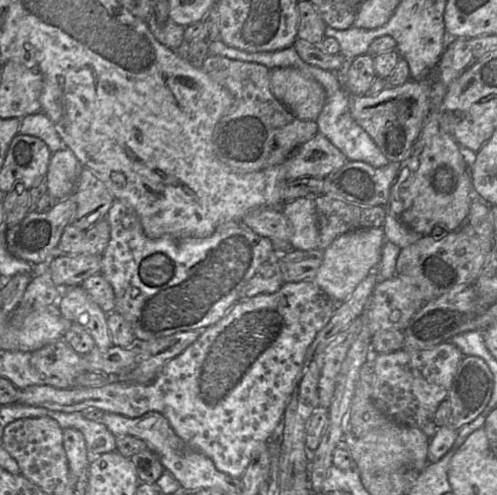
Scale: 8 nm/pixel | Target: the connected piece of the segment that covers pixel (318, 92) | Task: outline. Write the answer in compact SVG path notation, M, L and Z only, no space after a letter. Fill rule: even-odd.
M293 67L269 70L274 96L298 119L316 121L326 98L322 85Z

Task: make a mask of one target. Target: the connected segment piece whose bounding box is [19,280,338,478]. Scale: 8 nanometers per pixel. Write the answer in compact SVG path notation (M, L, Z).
M313 280L284 283L275 293L237 301L220 321L205 328L195 342L167 362L150 383L111 380L99 387L62 390L30 386L21 390L19 404L65 413L99 410L128 418L158 412L167 418L176 435L188 447L209 457L220 472L240 478L254 451L278 432L293 388L302 375L306 353L337 306L338 303Z

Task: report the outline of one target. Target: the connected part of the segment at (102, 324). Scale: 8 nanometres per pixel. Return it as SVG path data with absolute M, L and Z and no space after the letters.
M81 285L62 290L57 302L60 313L72 325L77 325L89 333L100 351L112 346L107 316Z

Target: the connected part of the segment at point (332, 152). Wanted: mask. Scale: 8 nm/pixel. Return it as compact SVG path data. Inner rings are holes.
M317 132L285 160L287 180L301 177L323 179L349 160L323 134Z

